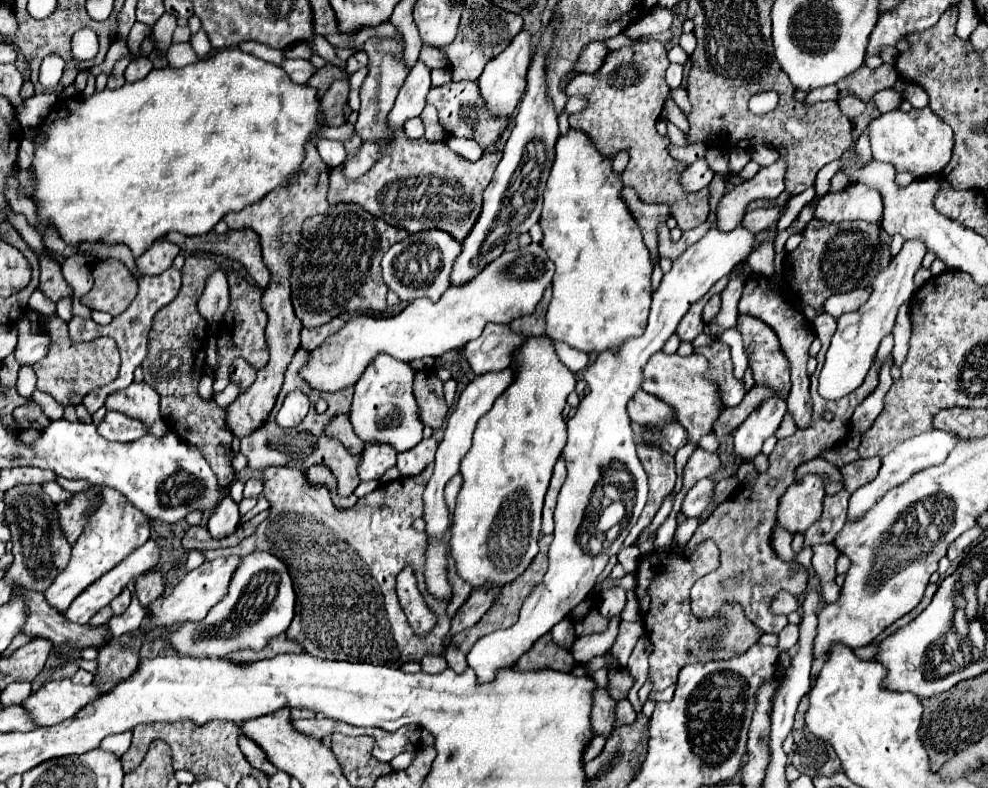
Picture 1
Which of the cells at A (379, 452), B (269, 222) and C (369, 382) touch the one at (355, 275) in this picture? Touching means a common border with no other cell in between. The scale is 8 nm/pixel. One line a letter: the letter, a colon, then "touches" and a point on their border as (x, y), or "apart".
A: apart
B: touches (301, 236)
C: apart

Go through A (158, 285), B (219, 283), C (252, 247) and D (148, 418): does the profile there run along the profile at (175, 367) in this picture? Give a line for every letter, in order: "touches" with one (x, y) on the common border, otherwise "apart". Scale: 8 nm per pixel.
A: touches (156, 313)
B: touches (200, 297)
C: touches (199, 253)
D: touches (159, 403)

